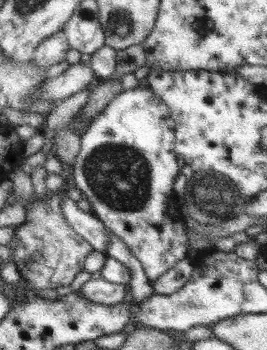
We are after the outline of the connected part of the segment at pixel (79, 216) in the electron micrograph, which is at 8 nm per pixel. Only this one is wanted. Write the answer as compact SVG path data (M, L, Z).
M67 195L62 196L61 210L67 223L98 252L106 253L108 235L103 222L92 212L82 211Z

